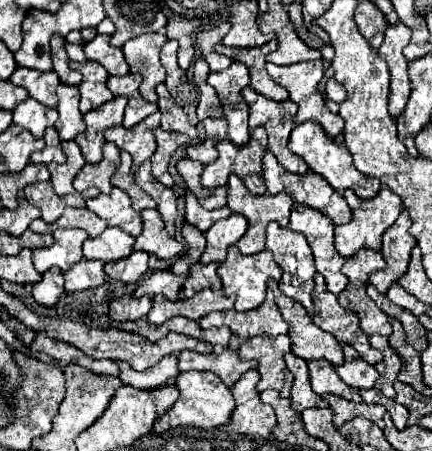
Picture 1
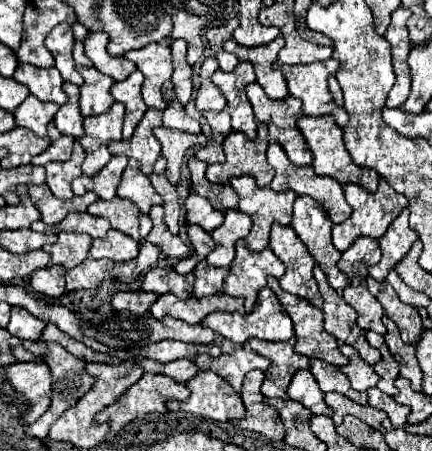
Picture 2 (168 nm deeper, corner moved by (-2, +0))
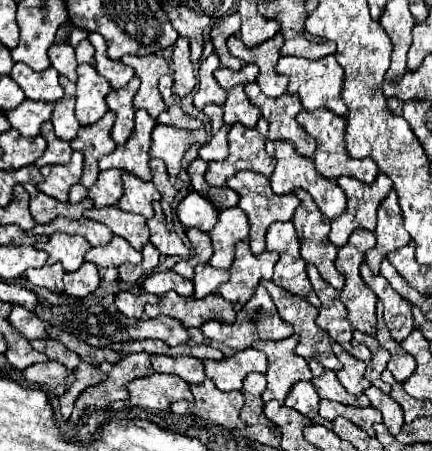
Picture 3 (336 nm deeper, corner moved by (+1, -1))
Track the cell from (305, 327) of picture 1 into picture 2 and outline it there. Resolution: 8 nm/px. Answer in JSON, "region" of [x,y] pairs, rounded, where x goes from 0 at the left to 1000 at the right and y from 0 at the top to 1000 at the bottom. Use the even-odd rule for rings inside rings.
{"region":[[[623,614],[623,636],[637,645],[655,685],[678,707],[683,743],[688,743],[683,778],[692,787],[748,796],[775,814],[794,814],[808,805],[808,796],[785,778],[780,752],[748,729],[748,690],[743,685],[725,681],[715,667],[706,667],[688,654],[660,650],[646,636],[637,614]]]}

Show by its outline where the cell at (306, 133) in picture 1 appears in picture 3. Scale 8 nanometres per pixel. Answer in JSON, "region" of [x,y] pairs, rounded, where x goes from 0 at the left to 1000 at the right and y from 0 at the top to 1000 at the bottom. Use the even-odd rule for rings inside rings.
{"region":[[[699,244],[685,266],[704,279],[704,288],[713,297],[722,297],[731,306],[731,341],[727,341],[727,364],[731,364],[731,377],[750,390],[750,395],[764,395],[764,399],[778,399],[782,390],[810,390],[810,395],[829,395],[833,404],[843,408],[861,408],[870,386],[875,386],[875,368],[861,350],[843,350],[843,355],[819,355],[806,346],[801,337],[801,319],[796,319],[796,293],[801,293],[801,262],[764,248],[764,244],[727,244],[727,248],[713,248],[713,244]]]}

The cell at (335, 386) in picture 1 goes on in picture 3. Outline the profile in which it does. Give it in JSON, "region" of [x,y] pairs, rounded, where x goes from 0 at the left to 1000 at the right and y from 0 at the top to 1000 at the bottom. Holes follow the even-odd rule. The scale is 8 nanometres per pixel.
{"region":[[[718,798],[713,807],[718,807],[718,820],[727,829],[722,851],[727,851],[741,882],[773,887],[773,891],[787,891],[787,896],[801,896],[801,900],[856,900],[856,887],[843,874],[833,874],[833,878],[806,874],[801,860],[792,860],[792,851],[782,847],[778,825],[755,820],[731,798]]]}

